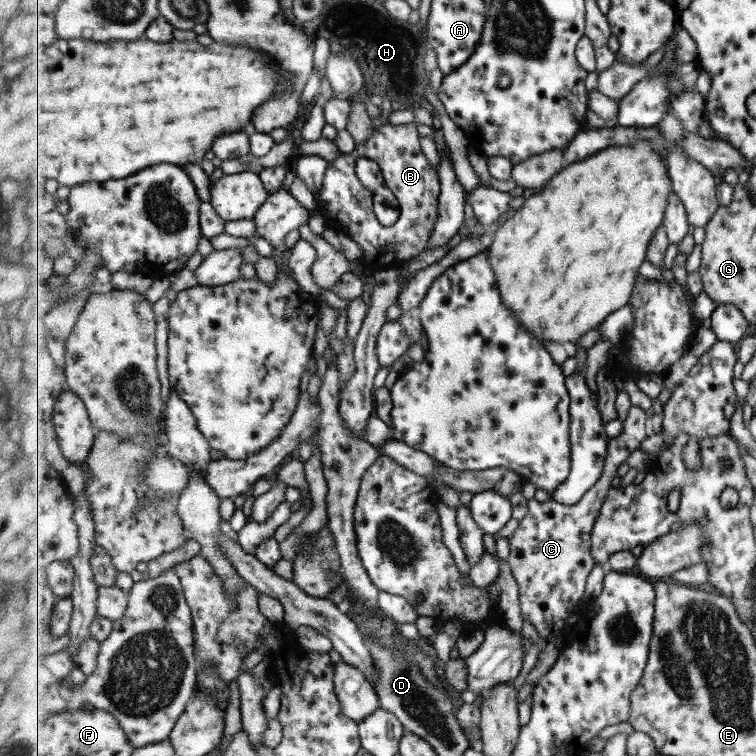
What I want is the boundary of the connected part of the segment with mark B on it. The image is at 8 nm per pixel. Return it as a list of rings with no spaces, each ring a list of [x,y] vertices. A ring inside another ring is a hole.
[[[415,123],[378,125],[373,134],[364,142],[355,146],[350,154],[341,154],[329,164],[320,193],[320,215],[326,226],[344,233],[357,242],[363,250],[358,263],[371,274],[399,268],[407,260],[421,254],[428,248],[434,236],[438,217],[442,186],[439,172],[427,160],[421,150],[421,140]],[[366,158],[378,164],[380,172],[399,202],[399,217],[390,226],[382,226],[373,212],[373,192],[361,184],[355,174],[355,162]]]

